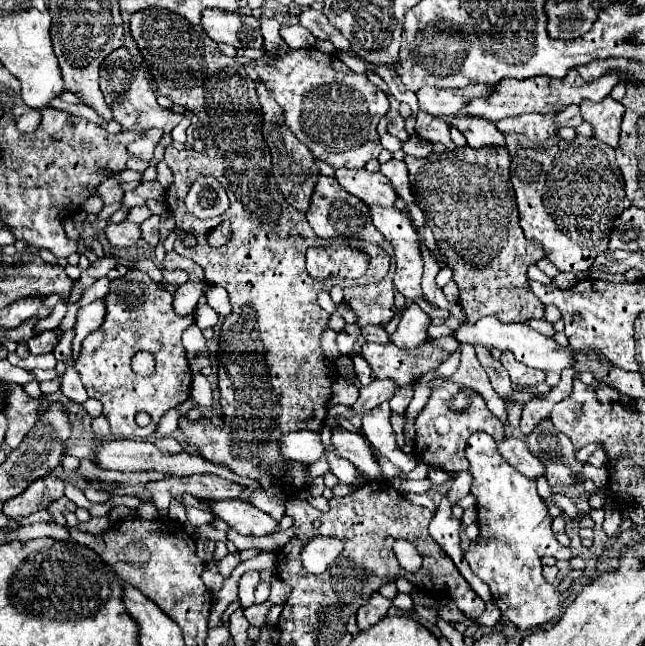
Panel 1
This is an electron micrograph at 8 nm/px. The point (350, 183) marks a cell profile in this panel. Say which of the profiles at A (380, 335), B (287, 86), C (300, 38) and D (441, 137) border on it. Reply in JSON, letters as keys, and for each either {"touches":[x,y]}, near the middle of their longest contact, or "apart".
{"A":"apart","B":{"touches":[350,168]},"C":"apart","D":"apart"}

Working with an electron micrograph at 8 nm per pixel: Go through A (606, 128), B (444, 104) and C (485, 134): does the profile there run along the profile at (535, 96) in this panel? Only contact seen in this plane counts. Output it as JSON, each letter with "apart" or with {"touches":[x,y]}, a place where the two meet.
{"A":{"touches":[594,101]},"B":{"touches":[477,97]},"C":{"touches":[479,117]}}

